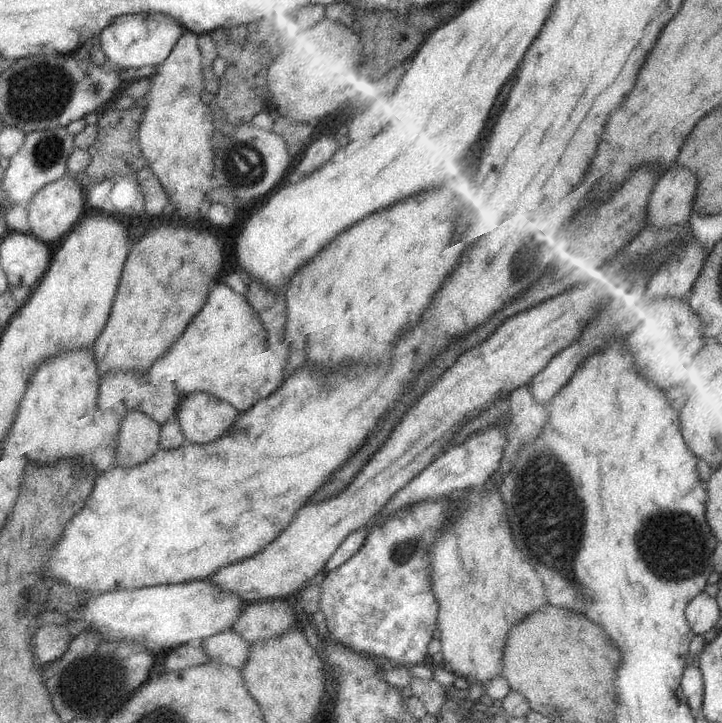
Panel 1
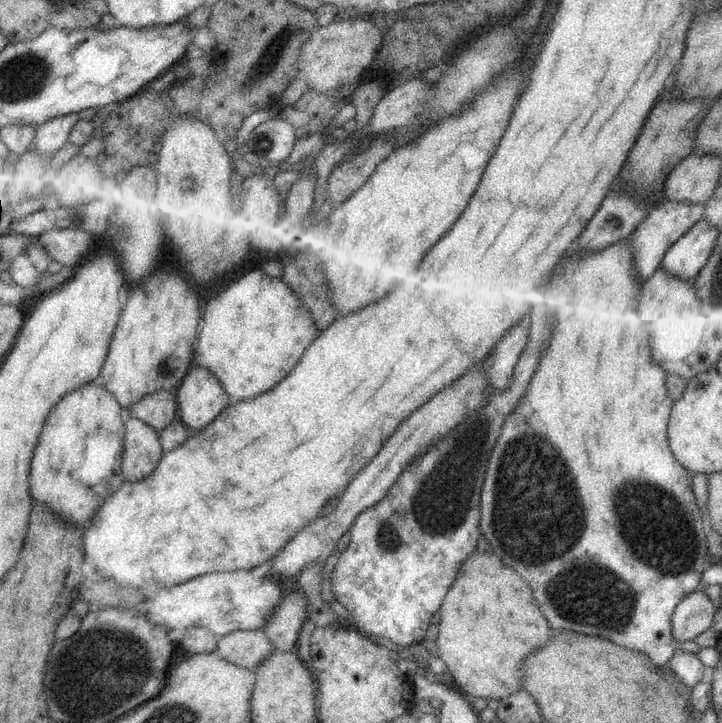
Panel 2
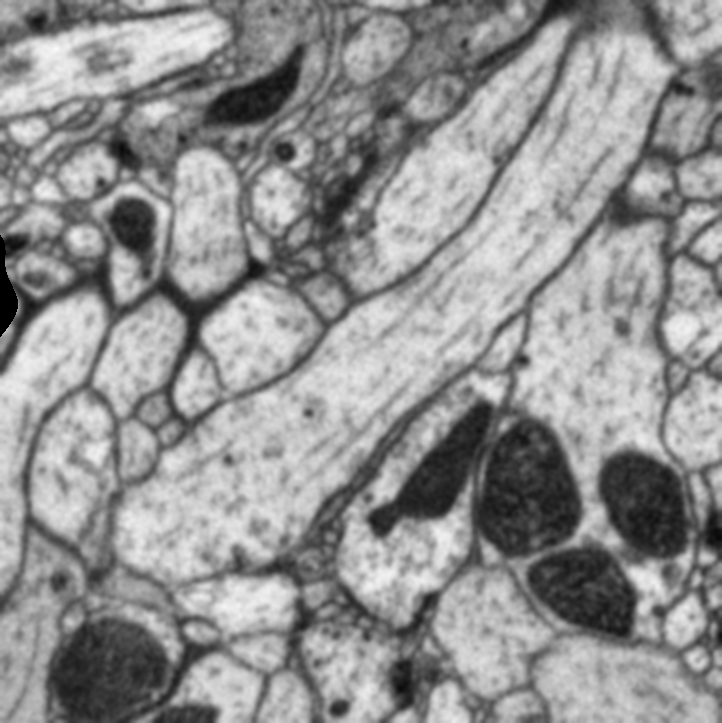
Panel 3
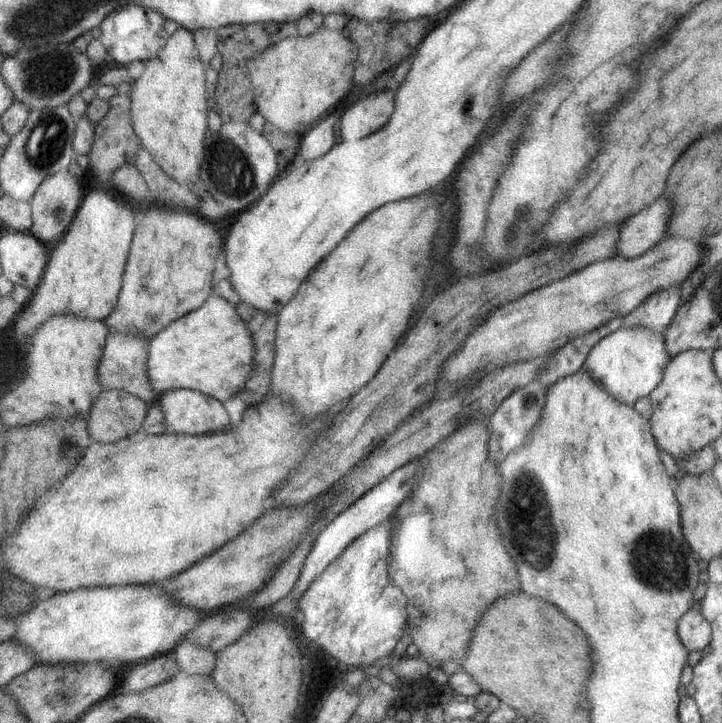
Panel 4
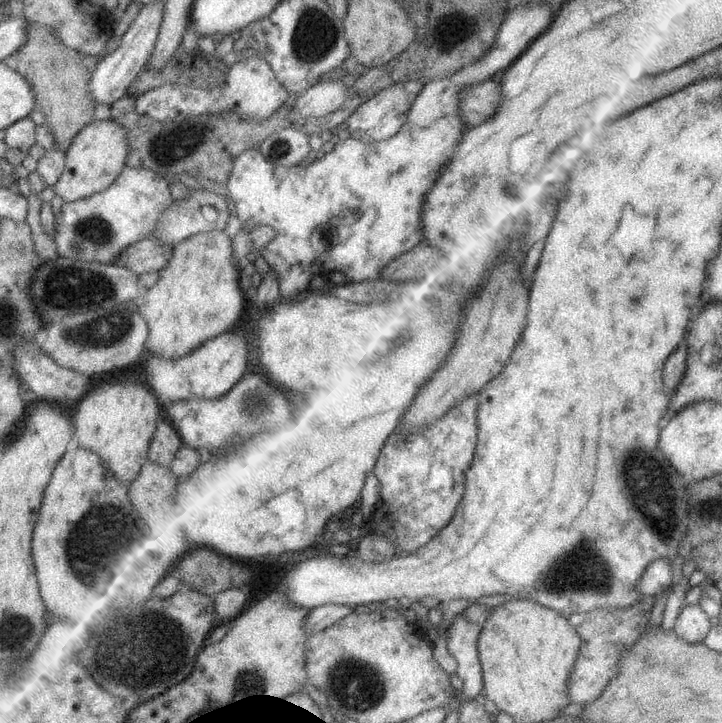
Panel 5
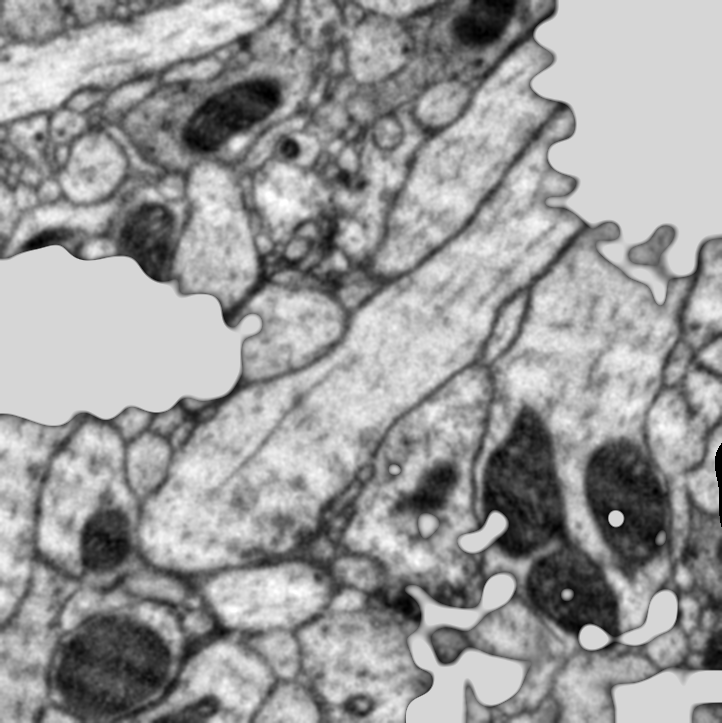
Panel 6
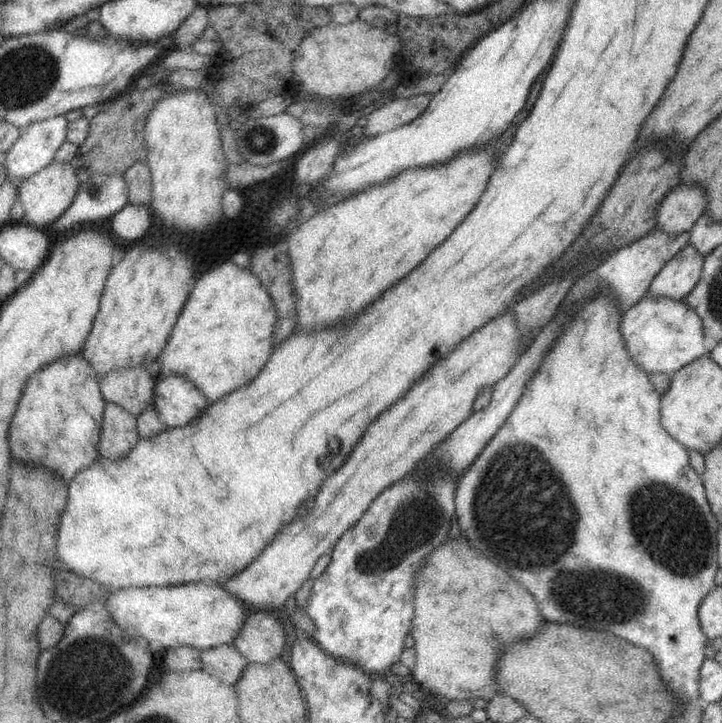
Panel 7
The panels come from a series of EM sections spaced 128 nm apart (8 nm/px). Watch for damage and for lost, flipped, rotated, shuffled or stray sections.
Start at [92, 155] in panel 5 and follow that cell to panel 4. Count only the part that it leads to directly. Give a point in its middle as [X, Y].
[53, 208]

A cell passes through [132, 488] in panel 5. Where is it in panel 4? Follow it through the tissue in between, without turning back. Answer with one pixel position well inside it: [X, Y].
[119, 412]

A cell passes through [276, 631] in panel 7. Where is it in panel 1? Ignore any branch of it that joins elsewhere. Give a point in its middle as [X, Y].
[261, 621]

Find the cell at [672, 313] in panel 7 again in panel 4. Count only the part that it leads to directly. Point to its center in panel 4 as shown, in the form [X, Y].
[630, 363]

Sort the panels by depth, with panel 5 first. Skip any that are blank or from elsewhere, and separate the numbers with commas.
5, 6, 3, 2, 7, 1, 4

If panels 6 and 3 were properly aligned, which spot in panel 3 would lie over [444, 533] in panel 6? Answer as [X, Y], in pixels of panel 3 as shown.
[433, 531]

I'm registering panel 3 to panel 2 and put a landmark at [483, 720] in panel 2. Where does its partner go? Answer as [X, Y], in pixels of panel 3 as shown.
[473, 714]

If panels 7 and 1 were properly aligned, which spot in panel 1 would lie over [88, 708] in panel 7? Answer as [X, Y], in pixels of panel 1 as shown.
[102, 706]

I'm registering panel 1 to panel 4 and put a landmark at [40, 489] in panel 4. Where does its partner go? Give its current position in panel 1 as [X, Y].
[50, 512]

